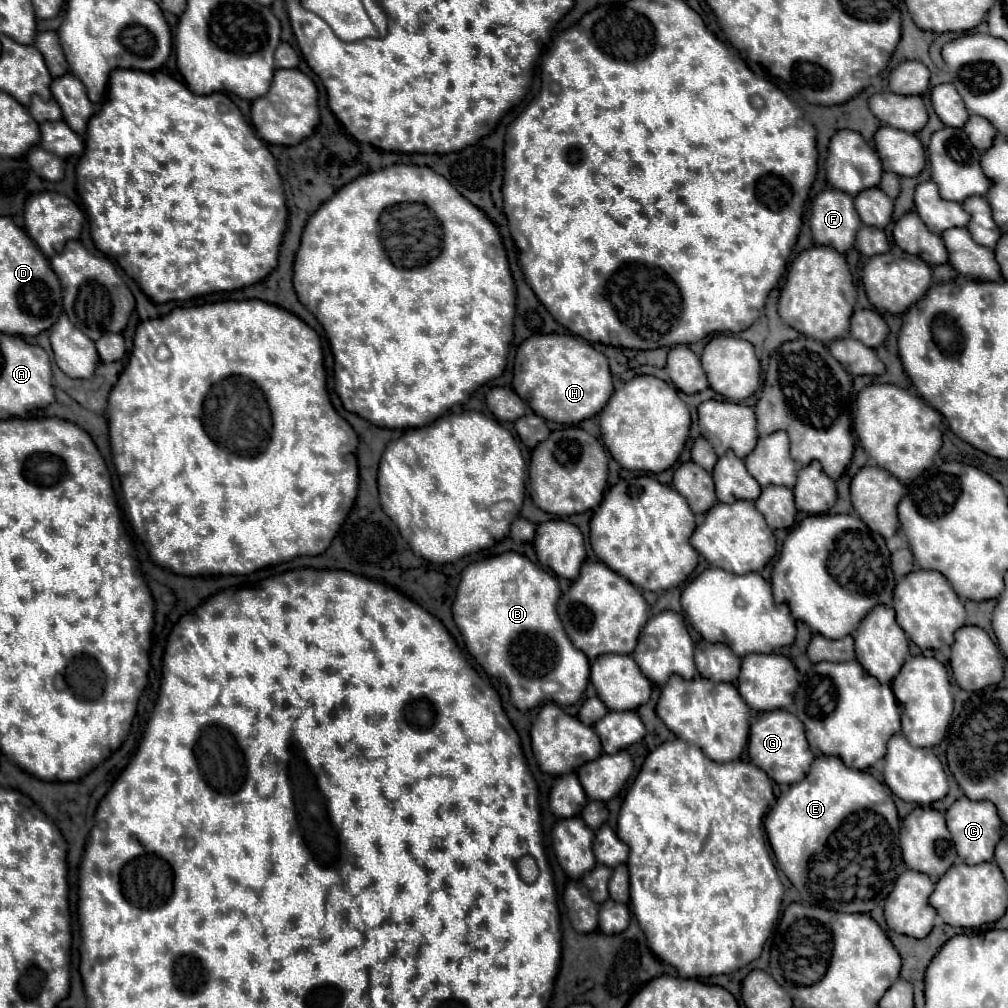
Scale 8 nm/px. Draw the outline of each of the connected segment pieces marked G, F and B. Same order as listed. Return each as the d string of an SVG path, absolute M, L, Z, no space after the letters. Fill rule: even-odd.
M773 709L769 713L761 713L751 725L749 759L755 767L765 771L773 781L797 783L807 777L815 755L809 749L809 743L805 739L805 727L801 725L801 721L785 709Z
M825 189L811 203L809 225L815 245L829 245L839 253L847 253L855 243L861 219L847 193Z
M513 551L471 563L461 575L451 607L453 621L469 653L489 677L507 685L511 703L519 711L537 707L543 701L573 705L585 693L589 661L565 637L565 629L557 621L559 597L561 589L557 579L525 555Z

